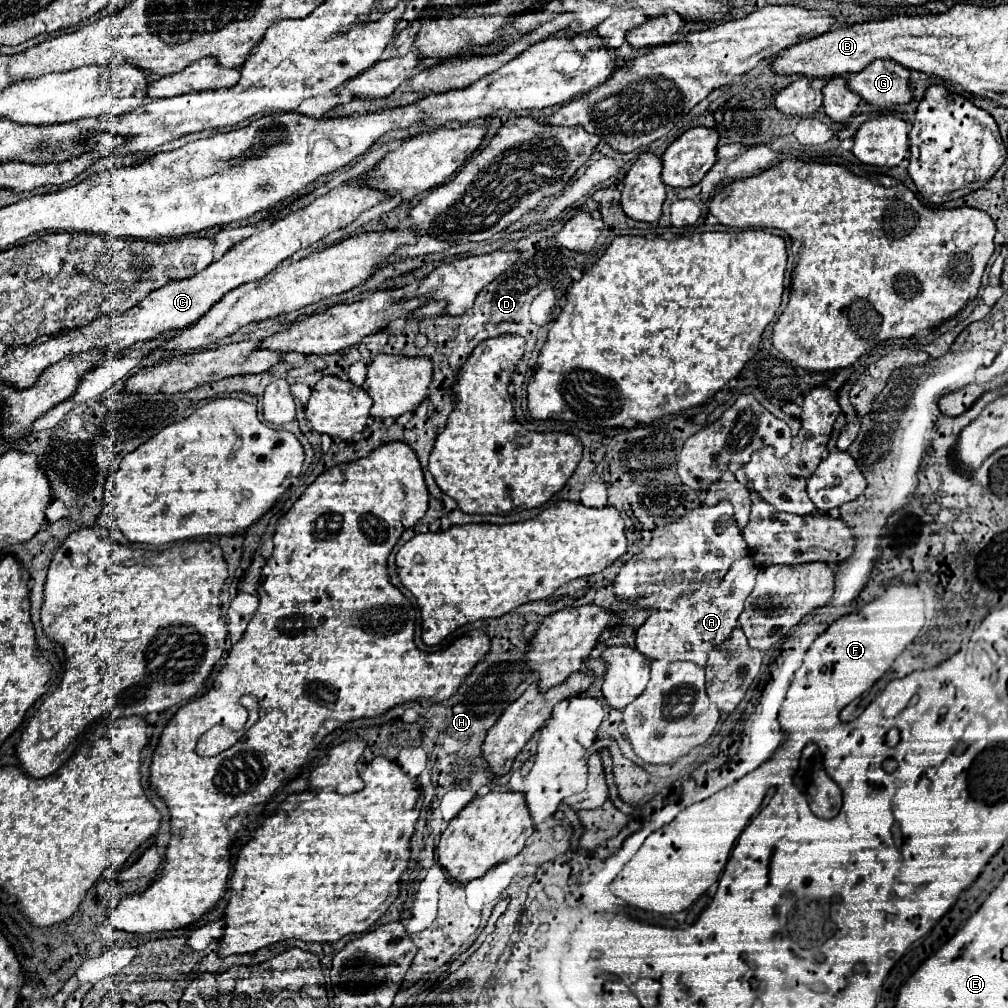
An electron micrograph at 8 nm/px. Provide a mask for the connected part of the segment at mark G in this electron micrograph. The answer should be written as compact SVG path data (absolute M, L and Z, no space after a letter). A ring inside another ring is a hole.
M874 60L862 72L850 74L846 84L850 90L858 92L858 96L864 98L868 104L876 108L888 108L912 100L908 76L910 70L896 62Z

